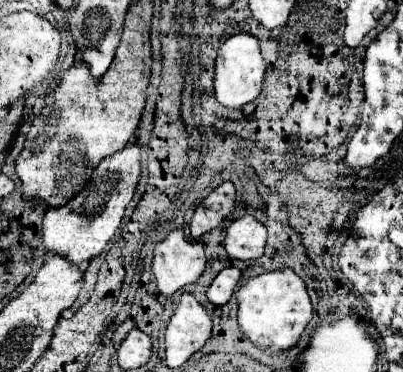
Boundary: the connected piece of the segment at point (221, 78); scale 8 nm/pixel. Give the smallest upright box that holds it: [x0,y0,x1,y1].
[214,33,266,109]

